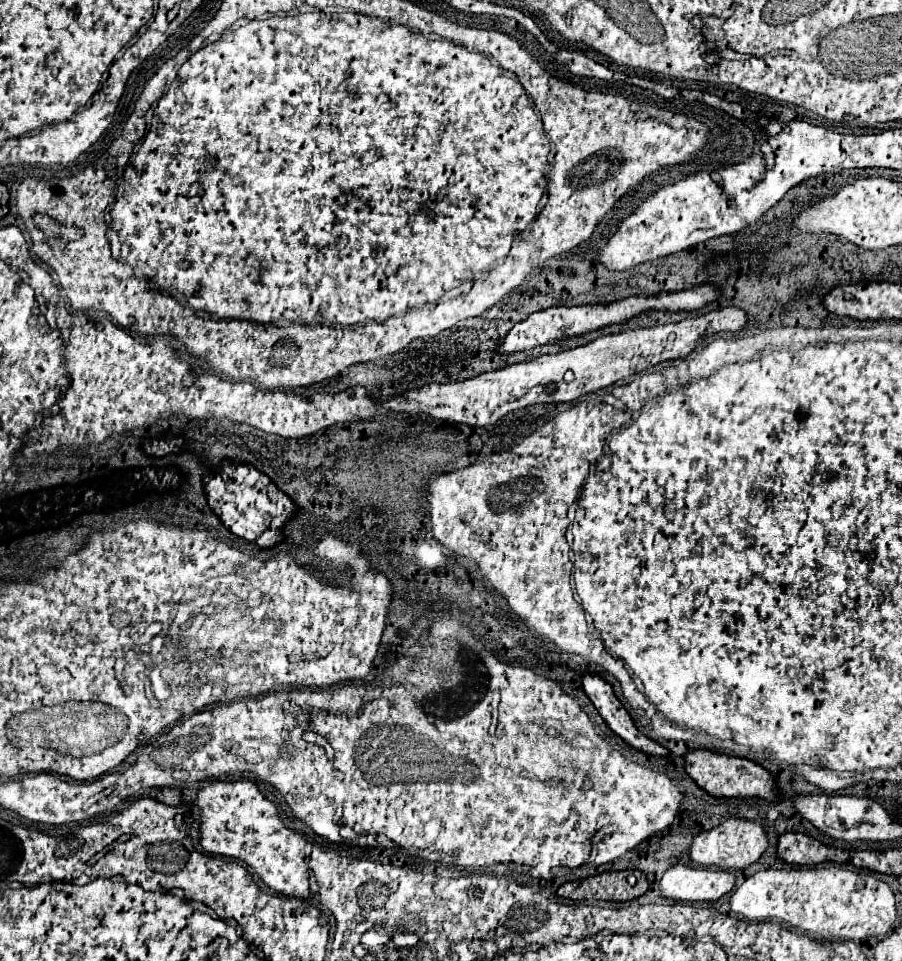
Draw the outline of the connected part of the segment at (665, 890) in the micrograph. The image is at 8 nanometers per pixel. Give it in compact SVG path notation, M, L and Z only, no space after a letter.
M676 864L660 880L660 894L682 902L712 902L734 888L734 874Z

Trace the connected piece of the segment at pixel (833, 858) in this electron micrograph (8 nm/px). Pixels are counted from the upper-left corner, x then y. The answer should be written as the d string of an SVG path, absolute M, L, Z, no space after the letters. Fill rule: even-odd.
M788 832L778 838L778 848L776 854L780 860L788 864L800 864L800 866L814 866L822 862L850 862L850 852L848 850L836 850L830 846L824 846L822 842L798 834L798 832Z

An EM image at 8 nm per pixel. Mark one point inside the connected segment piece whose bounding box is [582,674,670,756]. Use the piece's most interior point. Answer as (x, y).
(599, 691)

